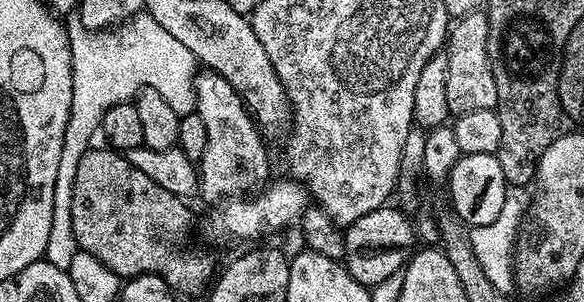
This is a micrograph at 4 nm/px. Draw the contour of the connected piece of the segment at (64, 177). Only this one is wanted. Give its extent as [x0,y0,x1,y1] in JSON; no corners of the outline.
[45,16,197,268]

